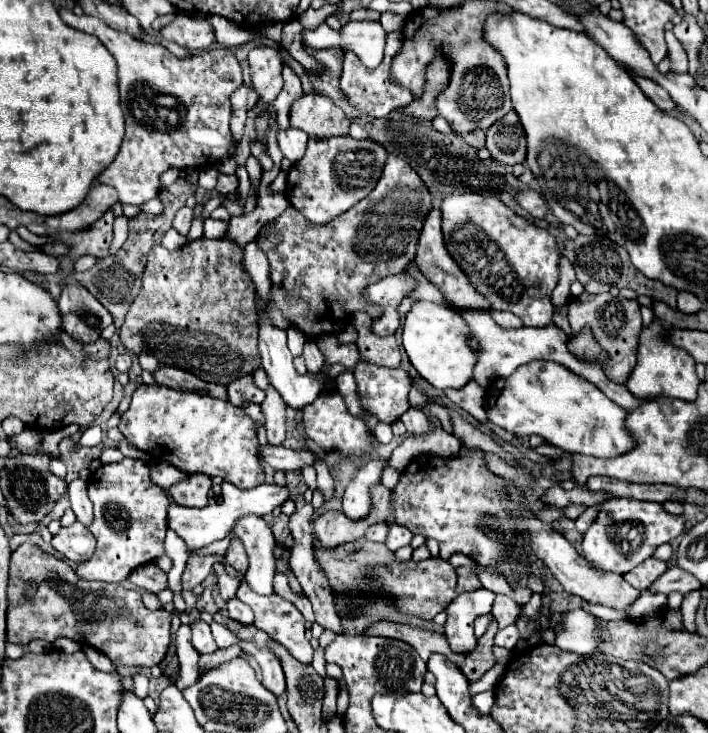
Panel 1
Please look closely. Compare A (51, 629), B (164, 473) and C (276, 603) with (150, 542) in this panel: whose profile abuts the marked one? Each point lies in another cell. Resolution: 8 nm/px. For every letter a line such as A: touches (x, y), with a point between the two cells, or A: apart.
A: touches (94, 580)
B: touches (153, 481)
C: apart

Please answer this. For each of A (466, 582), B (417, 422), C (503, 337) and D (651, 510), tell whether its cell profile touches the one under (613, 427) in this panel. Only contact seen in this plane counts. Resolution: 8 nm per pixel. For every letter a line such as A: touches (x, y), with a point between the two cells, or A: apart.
A: apart
B: apart
C: touches (569, 371)
D: apart

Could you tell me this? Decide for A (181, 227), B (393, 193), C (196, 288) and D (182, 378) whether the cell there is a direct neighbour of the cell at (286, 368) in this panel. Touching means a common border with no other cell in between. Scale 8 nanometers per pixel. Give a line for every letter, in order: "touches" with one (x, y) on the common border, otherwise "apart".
A: apart
B: touches (275, 325)
C: touches (257, 346)
D: apart

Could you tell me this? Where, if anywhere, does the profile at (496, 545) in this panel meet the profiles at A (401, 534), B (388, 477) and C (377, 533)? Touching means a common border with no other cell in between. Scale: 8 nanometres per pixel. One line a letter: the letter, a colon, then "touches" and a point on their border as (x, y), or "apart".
A: touches (399, 524)
B: touches (395, 486)
C: touches (373, 524)

